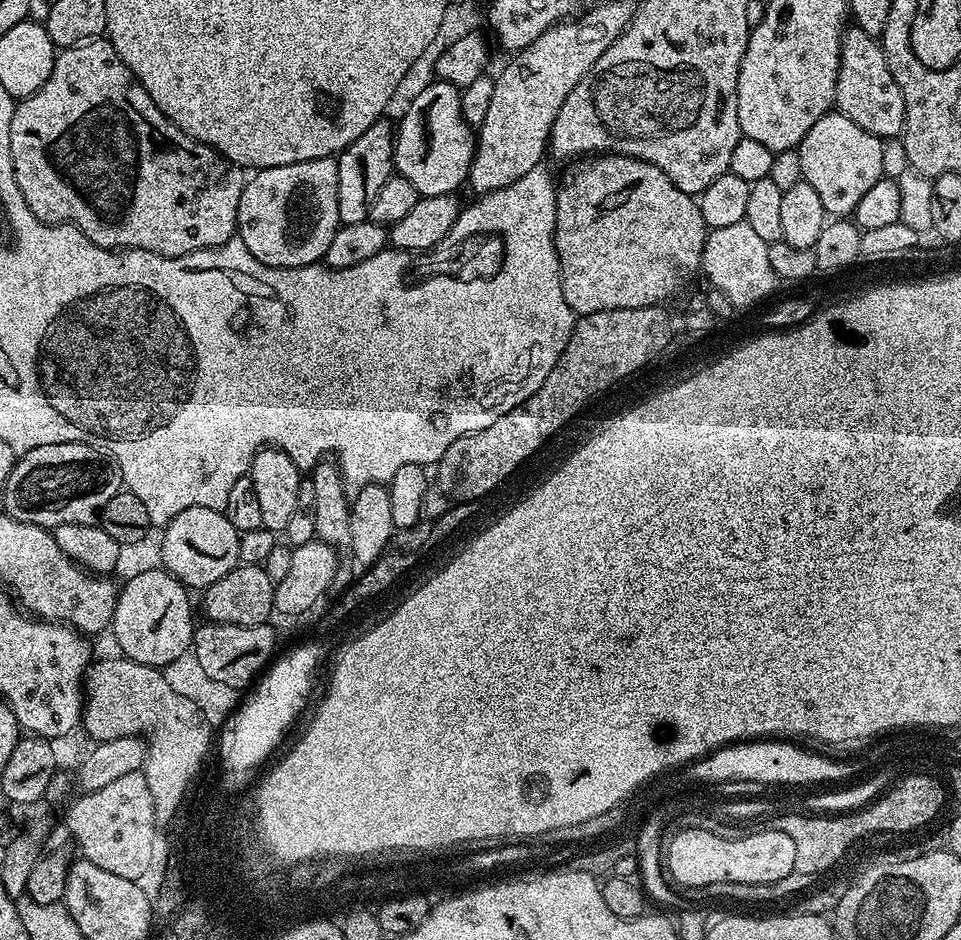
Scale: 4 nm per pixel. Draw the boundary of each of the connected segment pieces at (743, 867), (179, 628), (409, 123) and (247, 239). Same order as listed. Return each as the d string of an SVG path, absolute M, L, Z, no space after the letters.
M682 829L666 844L670 871L685 886L711 883L774 883L797 871L794 843L780 830L752 832L749 836L719 836L719 831Z
M163 567L136 572L118 588L110 633L119 650L136 663L163 670L194 644L192 604L188 601L189 589Z
M448 80L428 84L408 104L400 128L394 132L392 162L395 171L414 185L421 196L452 194L464 188L476 153L474 128L464 120L460 105L461 89Z
M333 157L262 168L247 181L238 206L238 239L266 266L301 268L323 261L326 246L340 227L338 166Z

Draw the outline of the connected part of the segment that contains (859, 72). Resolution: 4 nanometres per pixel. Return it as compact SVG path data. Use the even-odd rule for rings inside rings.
M855 26L845 27L840 36L840 69L836 87L835 107L850 122L858 122L862 130L881 138L896 138L904 132L906 106L902 102L902 90L894 82L894 74L886 66L879 39L866 34Z

